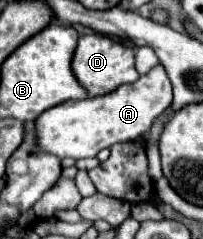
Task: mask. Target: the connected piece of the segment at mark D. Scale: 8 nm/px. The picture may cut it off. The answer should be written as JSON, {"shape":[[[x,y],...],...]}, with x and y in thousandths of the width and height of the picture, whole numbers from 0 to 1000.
{"shape":[[[488,138],[389,155],[389,188],[360,222],[350,289],[379,322],[379,339],[429,372],[438,406],[527,397],[547,381],[567,381],[576,364],[596,364],[616,347],[655,347],[655,339],[685,331],[685,305],[665,297],[665,222],[655,222],[655,205],[537,163],[527,146],[488,146]]]}

